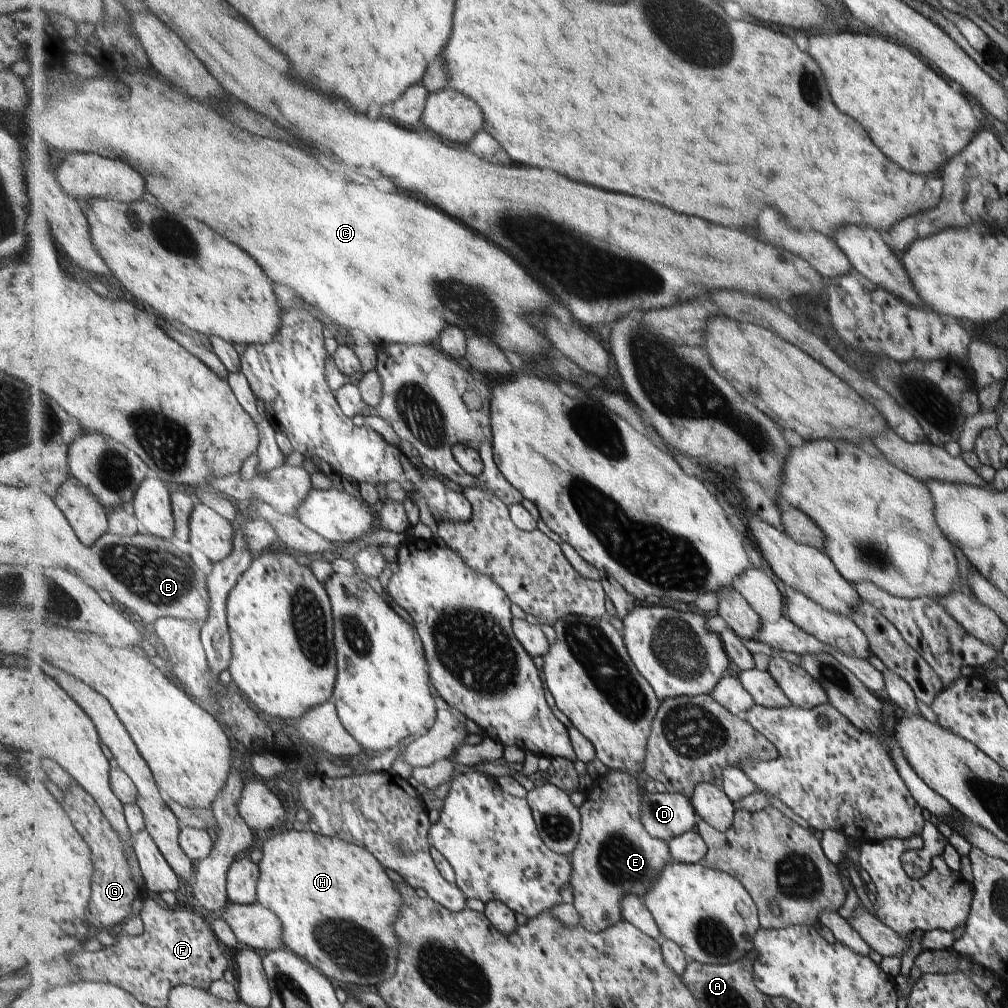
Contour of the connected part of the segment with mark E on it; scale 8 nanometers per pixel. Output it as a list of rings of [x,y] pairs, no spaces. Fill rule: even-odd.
[[[611,771],[605,777],[593,779],[592,784],[585,789],[585,800],[580,806],[582,814],[582,834],[579,844],[571,854],[573,861],[573,876],[570,887],[573,890],[574,905],[581,913],[581,924],[587,930],[595,933],[618,925],[624,918],[621,910],[621,900],[625,894],[635,894],[643,897],[648,892],[649,884],[655,884],[664,868],[675,862],[668,841],[652,837],[647,832],[642,819],[643,786],[629,774],[629,771]]]

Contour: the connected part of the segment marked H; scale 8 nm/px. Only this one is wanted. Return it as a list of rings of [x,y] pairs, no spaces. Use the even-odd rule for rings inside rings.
[[[292,829],[268,838],[262,853],[258,900],[282,919],[282,942],[287,948],[305,957],[325,976],[349,986],[375,989],[396,973],[400,938],[394,924],[398,921],[404,898],[398,884],[387,874],[387,867],[370,850],[341,837]]]

